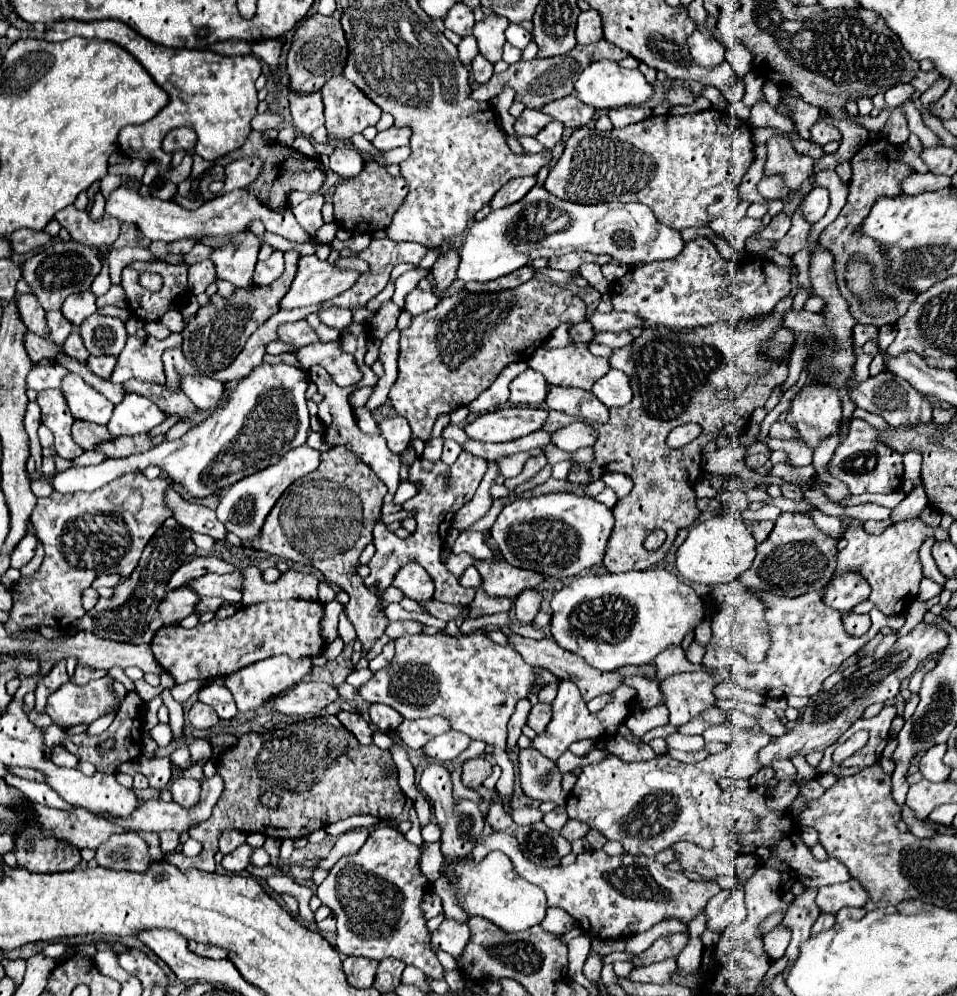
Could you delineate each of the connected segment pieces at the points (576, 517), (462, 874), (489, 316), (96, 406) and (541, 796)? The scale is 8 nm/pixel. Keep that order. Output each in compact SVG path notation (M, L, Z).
M561 492L545 494L535 500L521 498L505 506L491 528L491 538L495 540L503 560L511 566L563 580L603 562L611 530L613 518L607 506L595 502L593 498Z
M493 850L481 862L475 862L473 858L461 858L457 862L451 862L451 870L455 872L457 880L449 880L449 886L455 892L457 904L465 910L465 914L487 918L507 932L519 932L543 922L547 910L545 892L521 878L503 852Z
M531 278L529 282L517 286L517 288L511 290L511 292L499 292L499 294L469 294L469 292L461 290L461 292L457 292L457 294L453 294L453 296L447 296L447 298L439 300L439 304L437 304L435 308L431 308L431 310L427 310L427 312L423 312L423 314L419 314L419 316L413 316L413 318L411 318L411 326L405 328L405 330L401 330L399 376L397 376L397 380L395 380L395 384L393 384L391 392L389 392L389 398L391 398L391 402L393 402L397 414L403 416L403 418L407 418L409 424L411 424L411 432L413 432L413 434L411 434L409 448L413 448L413 440L417 440L417 438L419 438L419 440L429 438L431 428L433 428L433 422L437 420L437 416L447 414L447 412L453 412L457 406L463 406L463 404L473 402L483 390L487 390L487 388L495 382L495 378L499 376L499 372L501 372L507 364L525 362L527 356L531 354L531 350L543 346L545 340L551 336L551 332L553 332L557 326L561 326L563 322L573 322L573 324L577 324L577 322L583 322L583 320L585 320L585 304L583 304L583 300L581 300L579 296L571 294L567 288L561 288L561 286L557 286L557 284L549 284L549 282L543 282L543 280L537 280L537 278Z
M67 374L61 382L61 394L75 420L93 424L107 424L113 414L113 404L83 382L77 374Z
M519 750L519 780L525 796L537 802L565 804L567 794L561 790L561 772L553 760L537 750Z

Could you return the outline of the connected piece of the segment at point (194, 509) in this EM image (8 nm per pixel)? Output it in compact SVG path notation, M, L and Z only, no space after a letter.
M171 488L171 492L167 492L167 506L173 508L173 516L175 516L175 520L179 524L191 528L193 532L209 534L209 536L213 536L221 544L227 542L227 530L217 520L215 510L211 510L207 506L185 502L173 488Z

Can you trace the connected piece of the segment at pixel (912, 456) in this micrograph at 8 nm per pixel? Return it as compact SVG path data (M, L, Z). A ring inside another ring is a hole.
M911 450L911 452L903 454L903 462L905 462L905 478L909 478L917 484L919 476L921 476L921 456L919 456L919 452Z

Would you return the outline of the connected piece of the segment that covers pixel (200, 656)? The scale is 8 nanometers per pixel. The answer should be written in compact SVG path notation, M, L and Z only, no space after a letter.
M287 600L287 602L259 602L251 606L239 608L231 618L225 620L209 620L203 626L197 628L161 628L155 632L151 650L155 654L155 660L163 666L165 672L169 672L175 678L175 684L183 684L189 680L213 680L217 676L227 676L243 666L249 666L253 662L265 660L269 656L287 654L289 658L311 658L319 652L323 652L325 642L321 636L321 622L323 618L323 606L319 602L311 600Z

